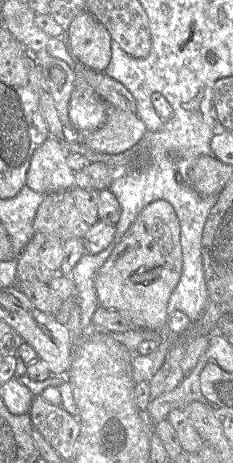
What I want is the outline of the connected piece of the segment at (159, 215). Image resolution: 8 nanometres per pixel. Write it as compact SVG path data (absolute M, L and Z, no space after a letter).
M164 200L149 203L96 274L99 306L124 313L138 329L164 329L169 320L168 301L180 280L182 263L180 224L173 207Z

